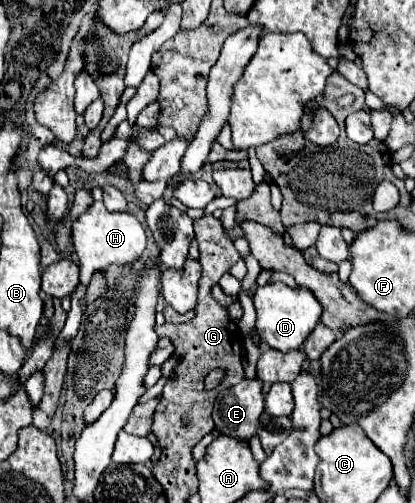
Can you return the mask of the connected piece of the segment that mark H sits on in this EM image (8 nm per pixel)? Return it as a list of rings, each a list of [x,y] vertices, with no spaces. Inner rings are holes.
[[[94,201],[72,225],[72,239],[74,239],[74,251],[80,259],[80,282],[76,288],[76,291],[72,293],[72,309],[68,313],[68,321],[60,333],[60,337],[56,339],[62,341],[62,339],[68,339],[70,335],[76,335],[78,331],[78,325],[80,325],[80,319],[82,319],[82,309],[78,307],[80,305],[80,297],[84,295],[84,289],[88,286],[88,281],[92,278],[94,271],[100,271],[100,269],[106,269],[110,265],[132,265],[134,259],[140,257],[140,253],[144,251],[146,247],[146,233],[144,233],[144,227],[138,223],[138,219],[130,213],[112,213],[104,207],[102,201]]]

